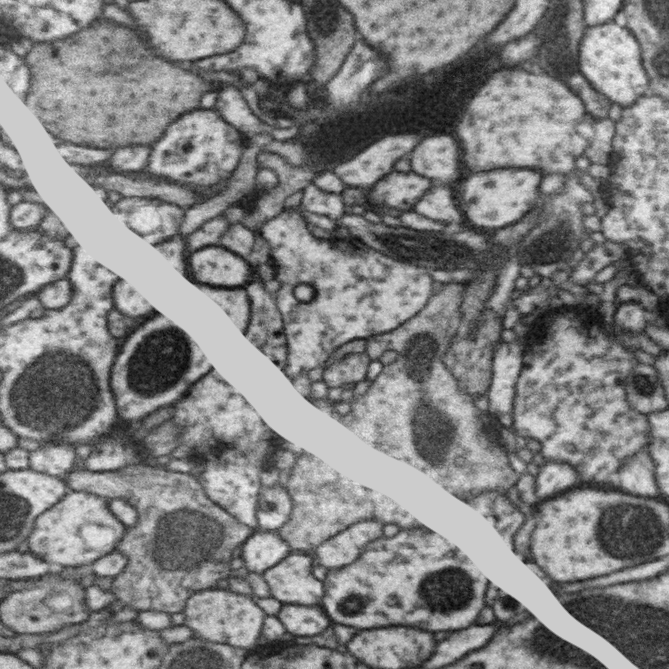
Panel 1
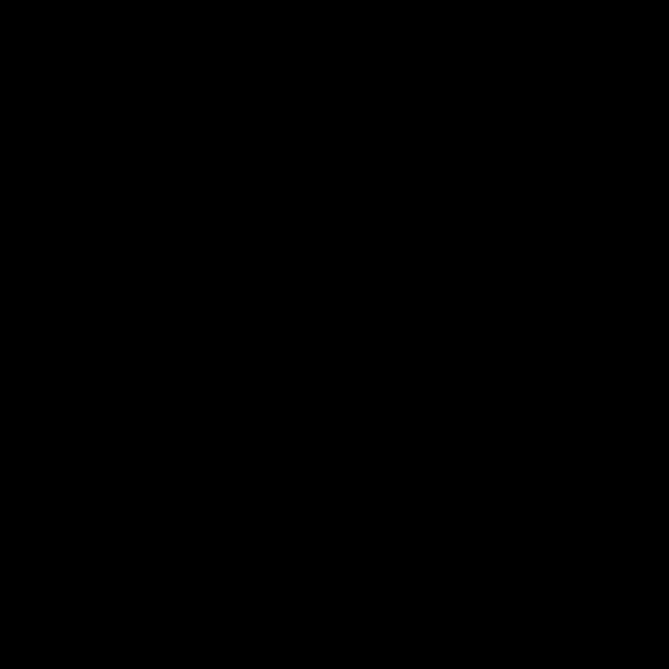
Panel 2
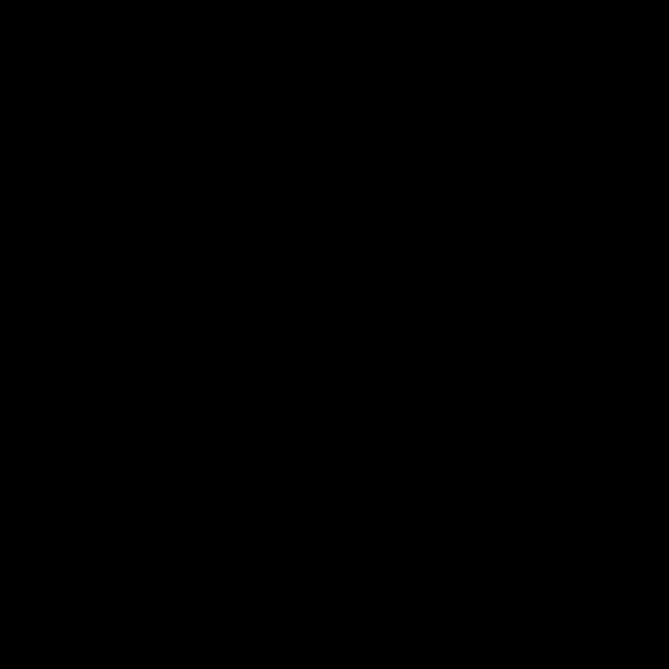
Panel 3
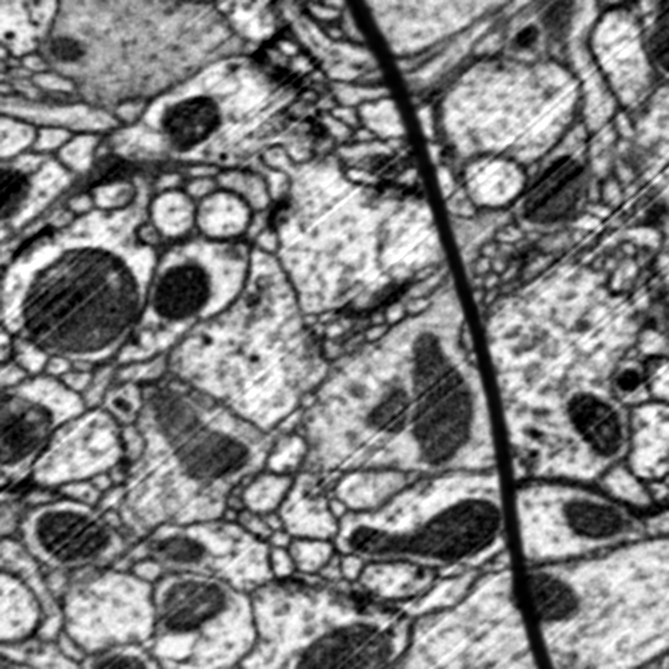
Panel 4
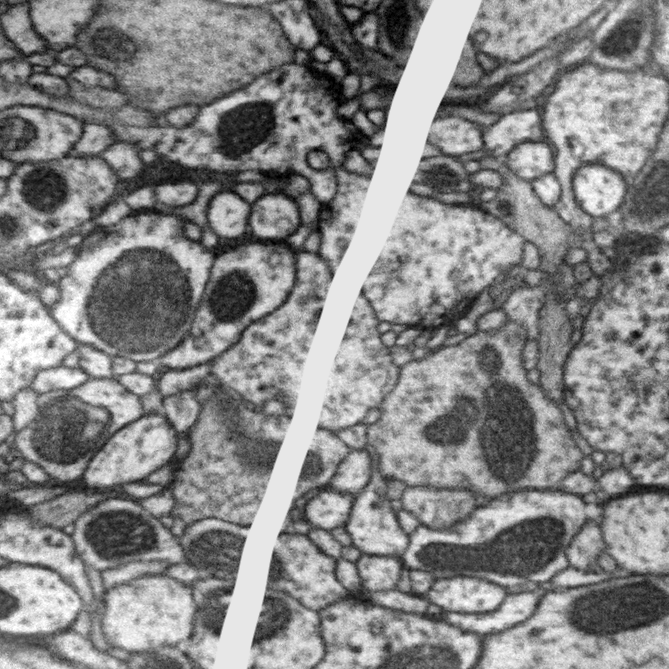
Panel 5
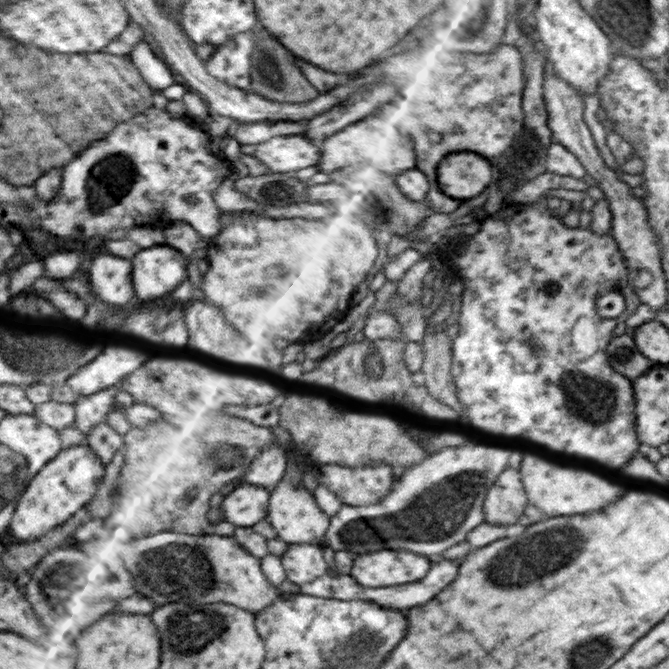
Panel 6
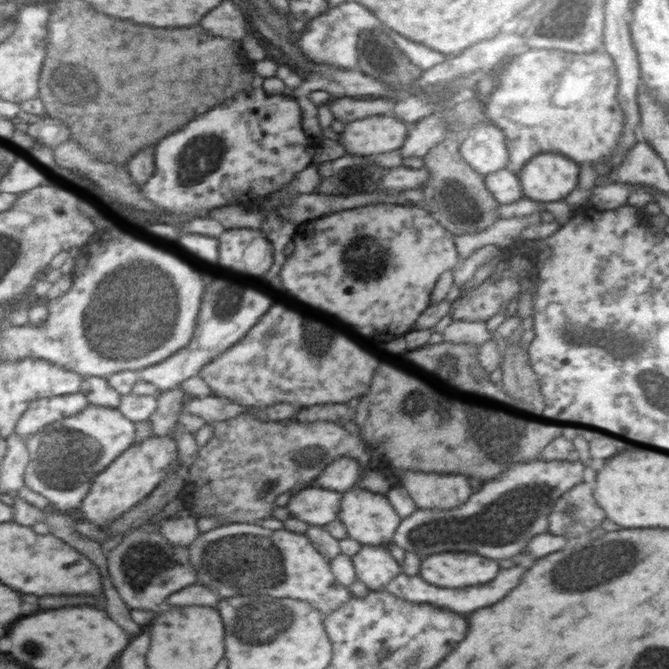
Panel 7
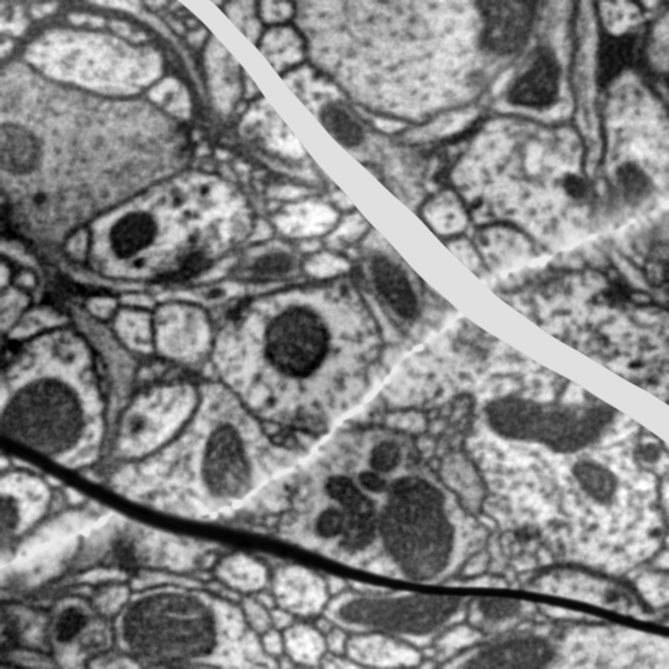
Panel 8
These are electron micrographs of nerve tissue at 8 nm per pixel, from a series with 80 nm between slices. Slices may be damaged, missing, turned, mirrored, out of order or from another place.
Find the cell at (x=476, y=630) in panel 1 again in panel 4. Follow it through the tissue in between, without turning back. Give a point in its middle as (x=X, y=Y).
(x=446, y=592)

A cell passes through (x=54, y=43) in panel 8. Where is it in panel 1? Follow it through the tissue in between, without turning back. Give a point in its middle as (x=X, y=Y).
(x=186, y=26)

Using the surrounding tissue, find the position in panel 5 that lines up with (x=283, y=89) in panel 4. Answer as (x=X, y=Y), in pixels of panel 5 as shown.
(x=325, y=94)

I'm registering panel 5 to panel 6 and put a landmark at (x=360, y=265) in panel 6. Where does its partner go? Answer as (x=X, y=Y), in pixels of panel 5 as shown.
(x=489, y=268)

